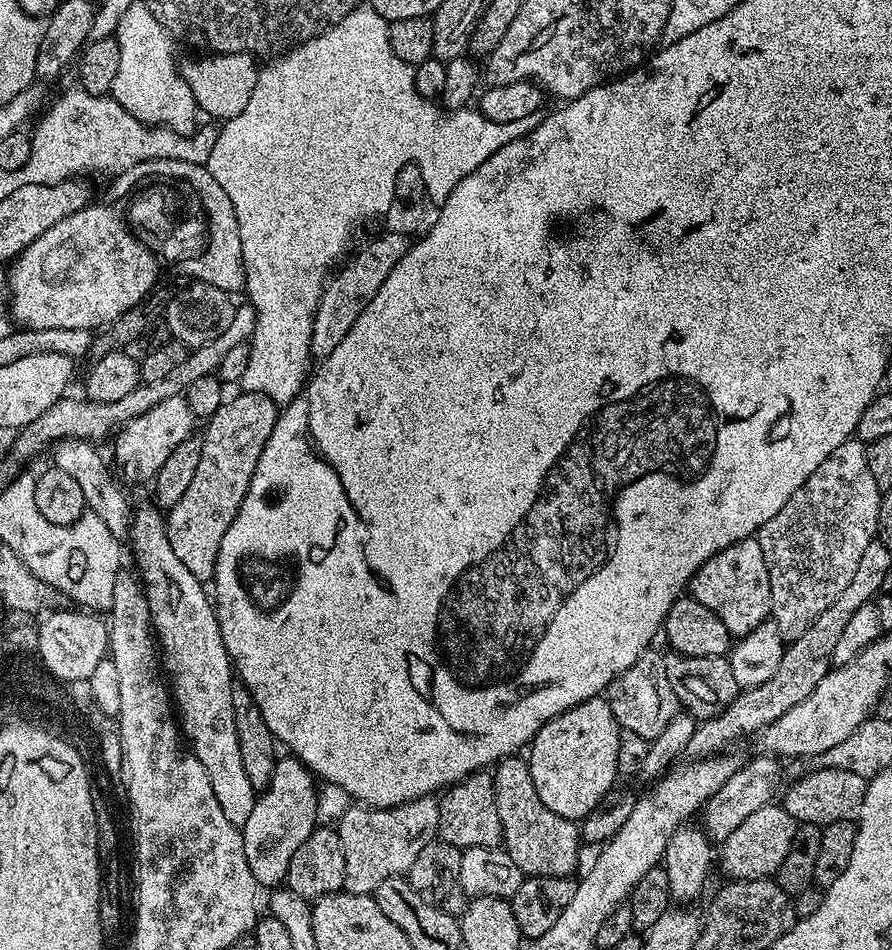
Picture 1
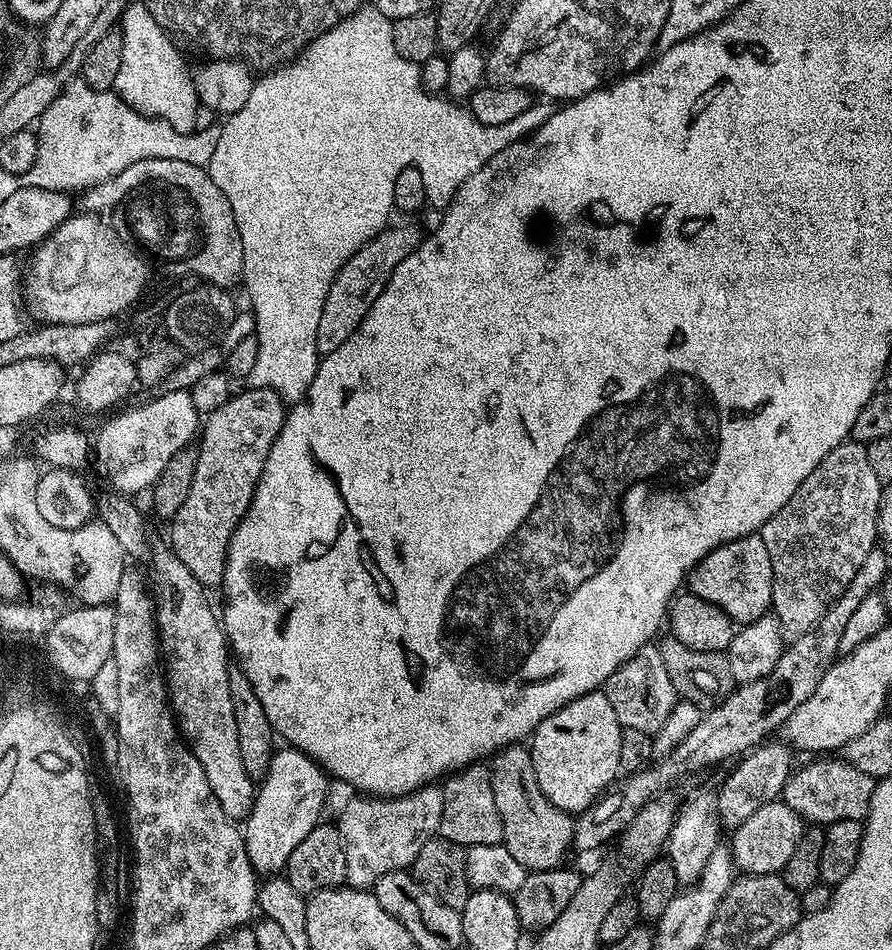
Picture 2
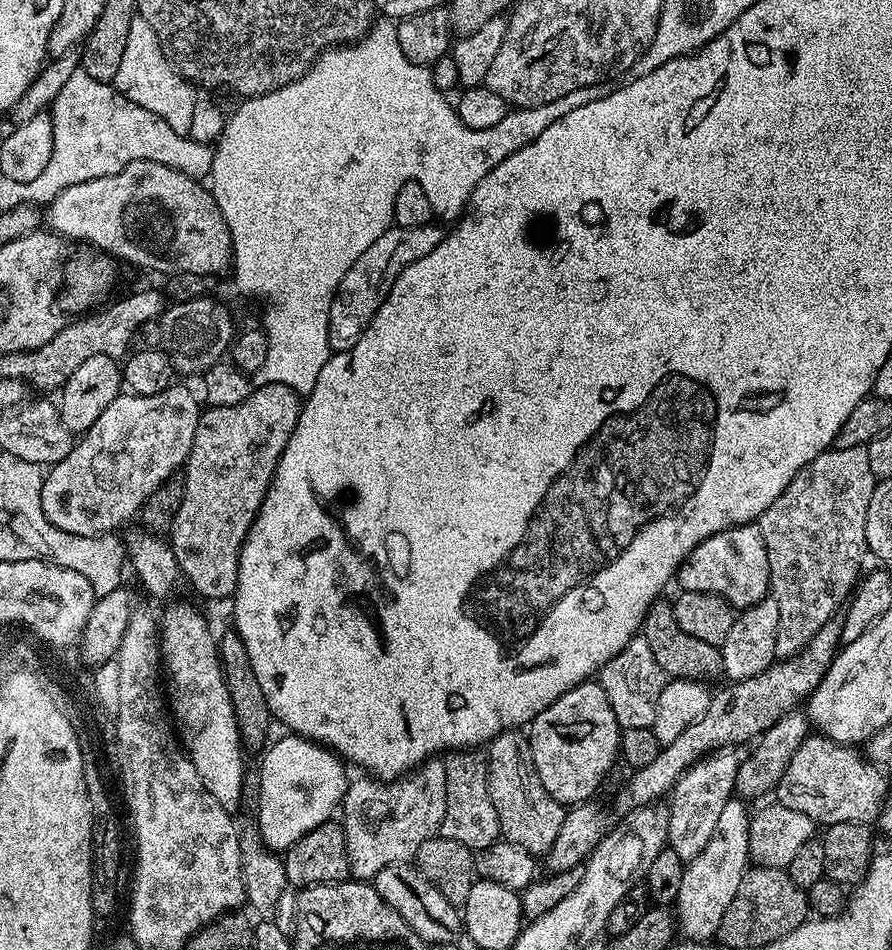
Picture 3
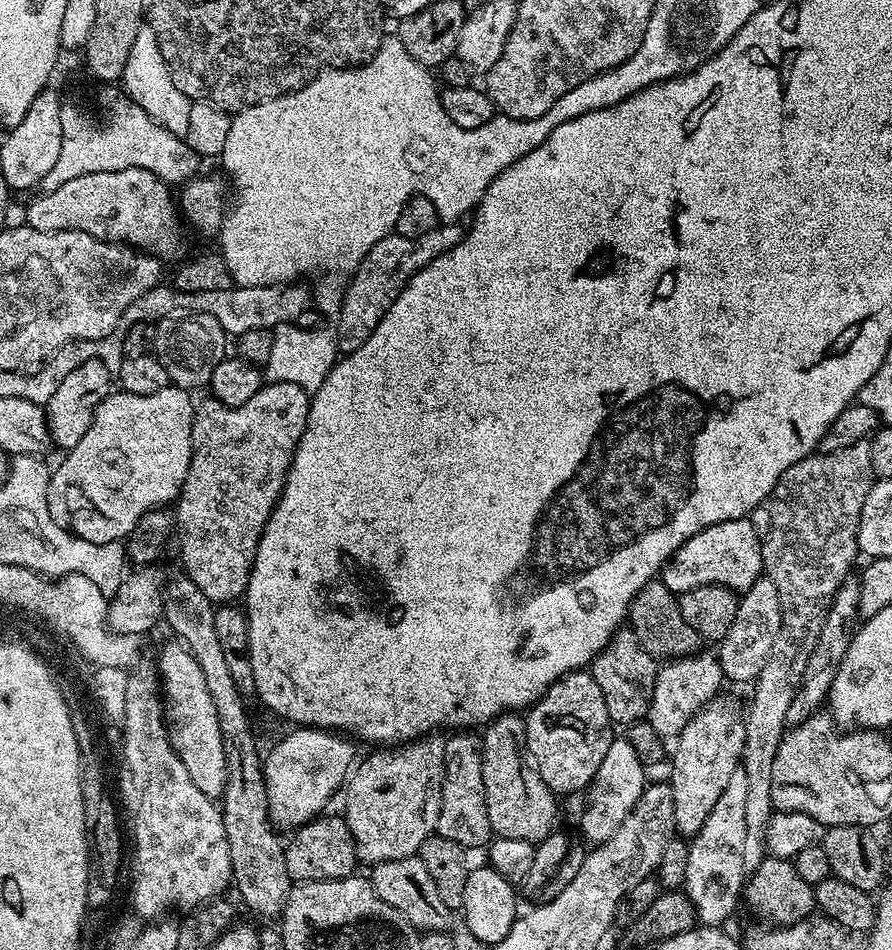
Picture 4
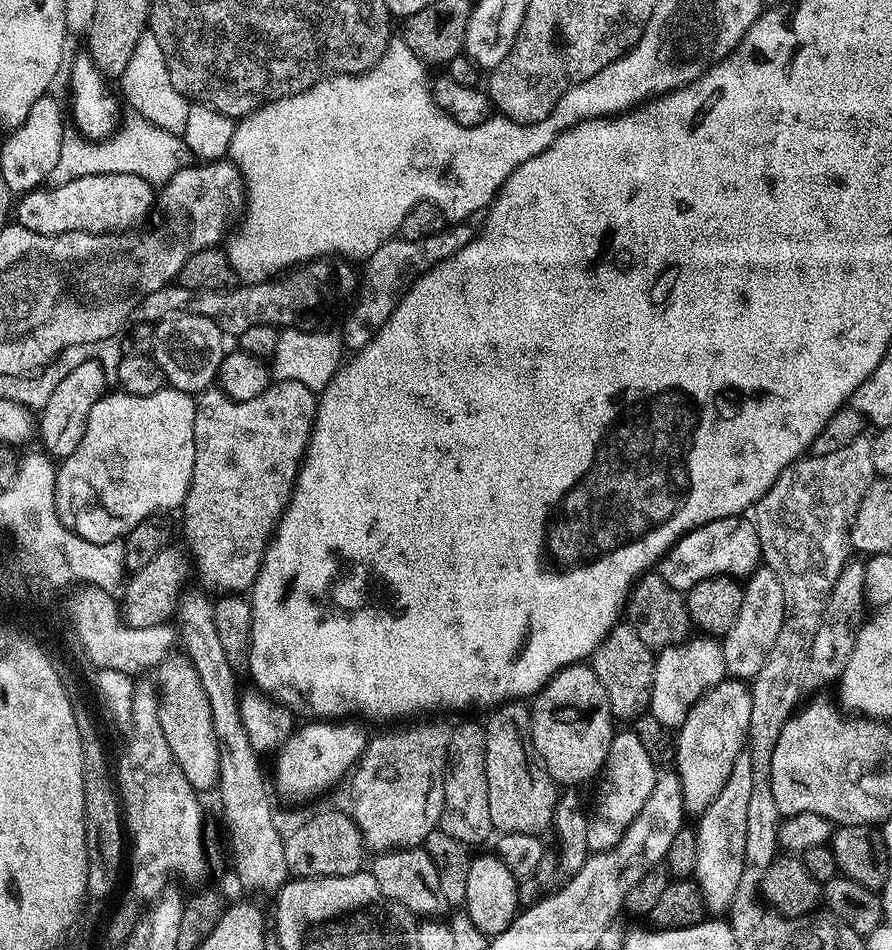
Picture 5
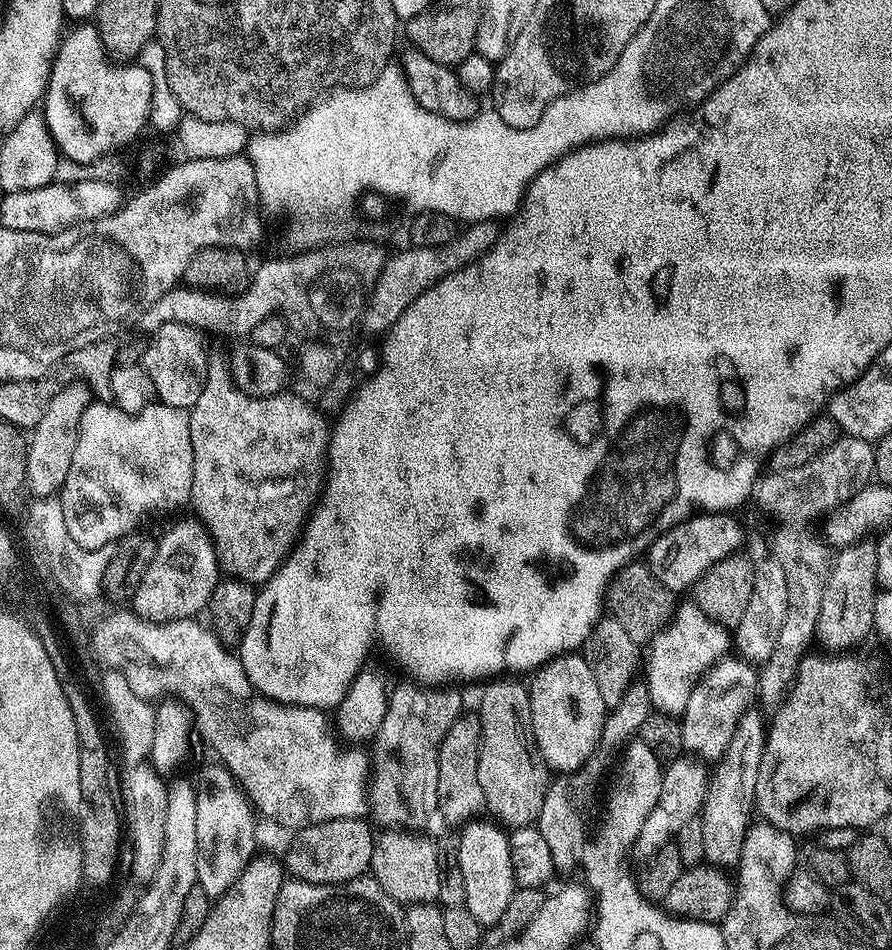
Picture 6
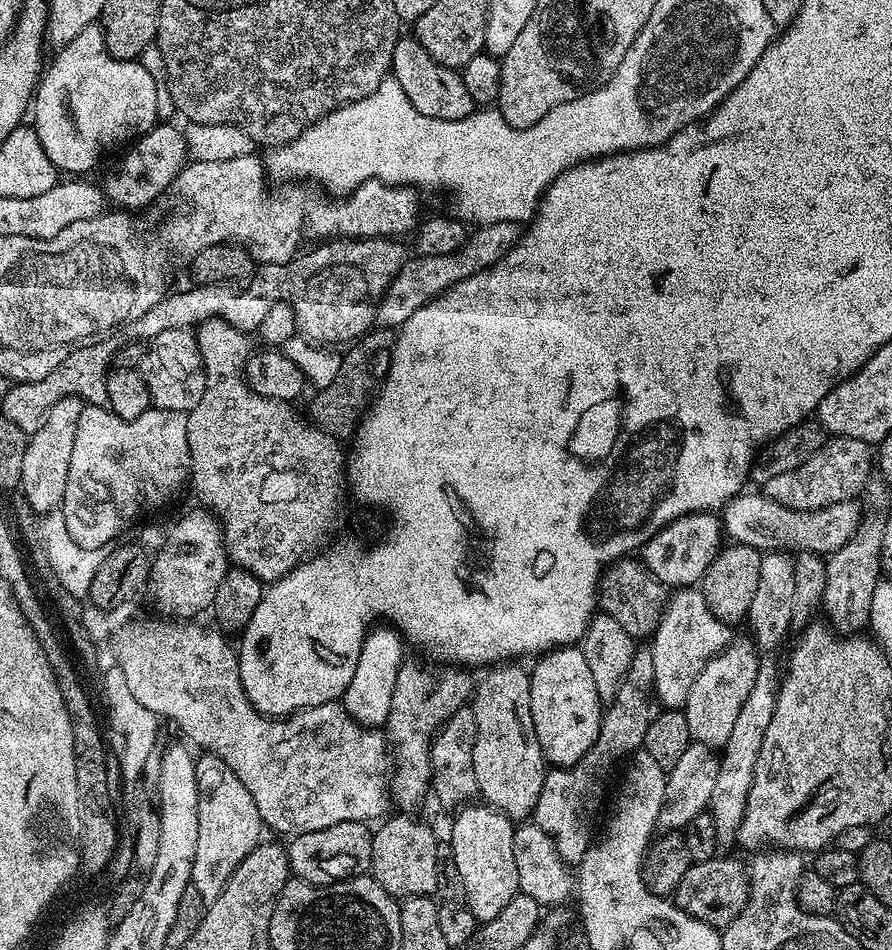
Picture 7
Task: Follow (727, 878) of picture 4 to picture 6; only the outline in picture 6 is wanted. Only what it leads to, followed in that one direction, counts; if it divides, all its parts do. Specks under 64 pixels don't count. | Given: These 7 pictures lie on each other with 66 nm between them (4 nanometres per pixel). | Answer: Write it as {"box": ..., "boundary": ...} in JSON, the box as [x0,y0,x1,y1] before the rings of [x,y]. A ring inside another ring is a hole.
{"box":[702,710,766,870],"boundary":[[[749,710],[742,714],[734,734],[723,755],[710,772],[708,794],[702,809],[702,833],[705,842],[704,859],[709,865],[732,870],[742,858],[742,846],[750,827],[748,815],[756,808],[756,787],[758,770],[762,766],[764,738],[766,735],[766,716],[763,711]]]}

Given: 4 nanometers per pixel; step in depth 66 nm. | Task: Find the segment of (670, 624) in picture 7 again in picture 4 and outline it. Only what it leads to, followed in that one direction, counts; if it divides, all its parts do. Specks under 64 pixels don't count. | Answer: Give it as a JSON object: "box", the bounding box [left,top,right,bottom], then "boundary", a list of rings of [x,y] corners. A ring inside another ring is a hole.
{"box":[647,650,726,738],"boundary":[[[701,650],[690,656],[681,656],[659,665],[654,682],[654,698],[650,702],[647,719],[654,730],[665,738],[679,737],[680,731],[689,724],[709,702],[716,699],[726,681],[719,655],[712,656]]]}

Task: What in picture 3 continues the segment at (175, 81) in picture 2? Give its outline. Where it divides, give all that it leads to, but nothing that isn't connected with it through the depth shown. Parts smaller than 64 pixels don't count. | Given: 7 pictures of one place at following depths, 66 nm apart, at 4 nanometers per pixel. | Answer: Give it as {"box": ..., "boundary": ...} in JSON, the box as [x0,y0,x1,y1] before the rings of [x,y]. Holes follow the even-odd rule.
{"box":[114,14,198,135],"boundary":[[[139,14],[134,22],[130,22],[130,35],[126,38],[126,50],[118,65],[114,87],[130,101],[162,118],[175,133],[189,135],[194,104],[198,99],[197,89],[170,63],[158,42],[158,34],[154,34],[154,26],[150,26],[150,22],[146,22],[146,18]]]}

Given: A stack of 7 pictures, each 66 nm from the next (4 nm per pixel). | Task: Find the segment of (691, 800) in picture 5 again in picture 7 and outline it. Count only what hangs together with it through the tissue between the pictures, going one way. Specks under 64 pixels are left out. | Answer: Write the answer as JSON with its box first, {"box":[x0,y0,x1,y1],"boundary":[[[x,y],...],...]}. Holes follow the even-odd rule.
{"box":[682,638,759,750],"boundary":[[[748,638],[733,639],[719,654],[710,658],[710,662],[706,662],[702,674],[698,674],[698,678],[694,678],[694,686],[690,686],[690,694],[682,709],[686,718],[686,726],[695,743],[707,744],[709,749],[716,750],[726,742],[726,738],[730,738],[730,730],[734,730],[738,710],[742,710],[742,702],[746,702],[746,697],[750,694],[751,687],[754,686],[754,678],[758,674],[759,665],[758,649]]]}

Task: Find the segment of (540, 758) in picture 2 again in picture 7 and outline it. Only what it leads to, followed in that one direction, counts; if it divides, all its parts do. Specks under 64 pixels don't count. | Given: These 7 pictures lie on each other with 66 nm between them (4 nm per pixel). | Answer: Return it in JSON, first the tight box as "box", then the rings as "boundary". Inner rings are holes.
{"box":[530,646,602,765],"boundary":[[[561,646],[543,653],[536,662],[530,668],[530,714],[534,718],[534,734],[549,765],[577,764],[590,750],[590,746],[594,746],[602,715],[602,701],[598,690],[594,690],[594,678],[590,675],[584,649],[580,646]]]}

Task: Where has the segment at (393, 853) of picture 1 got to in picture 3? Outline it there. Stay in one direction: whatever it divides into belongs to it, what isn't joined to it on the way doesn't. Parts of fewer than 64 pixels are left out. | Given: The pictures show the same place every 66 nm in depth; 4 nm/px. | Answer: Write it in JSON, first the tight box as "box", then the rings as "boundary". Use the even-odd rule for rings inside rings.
{"box":[342,758,446,882],"boundary":[[[433,758],[416,765],[411,772],[405,772],[394,780],[364,779],[368,780],[353,779],[347,785],[342,801],[342,827],[351,879],[368,882],[376,877],[378,870],[386,870],[386,866],[415,861],[418,846],[439,833],[442,814],[446,814],[446,766],[443,759]]]}

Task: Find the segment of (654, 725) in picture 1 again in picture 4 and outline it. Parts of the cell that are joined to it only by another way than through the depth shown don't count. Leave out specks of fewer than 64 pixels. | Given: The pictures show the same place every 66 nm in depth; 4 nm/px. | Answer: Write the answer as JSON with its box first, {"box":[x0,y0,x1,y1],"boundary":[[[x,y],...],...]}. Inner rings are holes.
{"box":[590,626,658,726],"boundary":[[[624,626],[612,633],[608,645],[592,661],[590,671],[602,690],[602,698],[606,698],[606,710],[613,725],[627,726],[647,717],[654,698],[658,661],[638,642],[631,627]]]}

